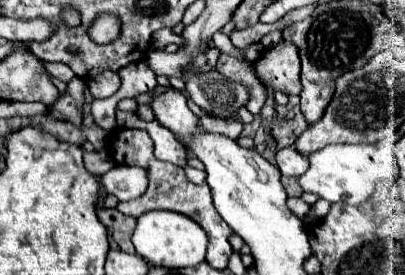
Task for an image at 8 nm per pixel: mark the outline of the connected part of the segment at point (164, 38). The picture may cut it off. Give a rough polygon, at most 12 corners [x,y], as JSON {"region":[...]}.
{"region":[[170,28],[152,36],[154,48],[164,50],[166,44],[184,46],[184,38],[172,34]]}

